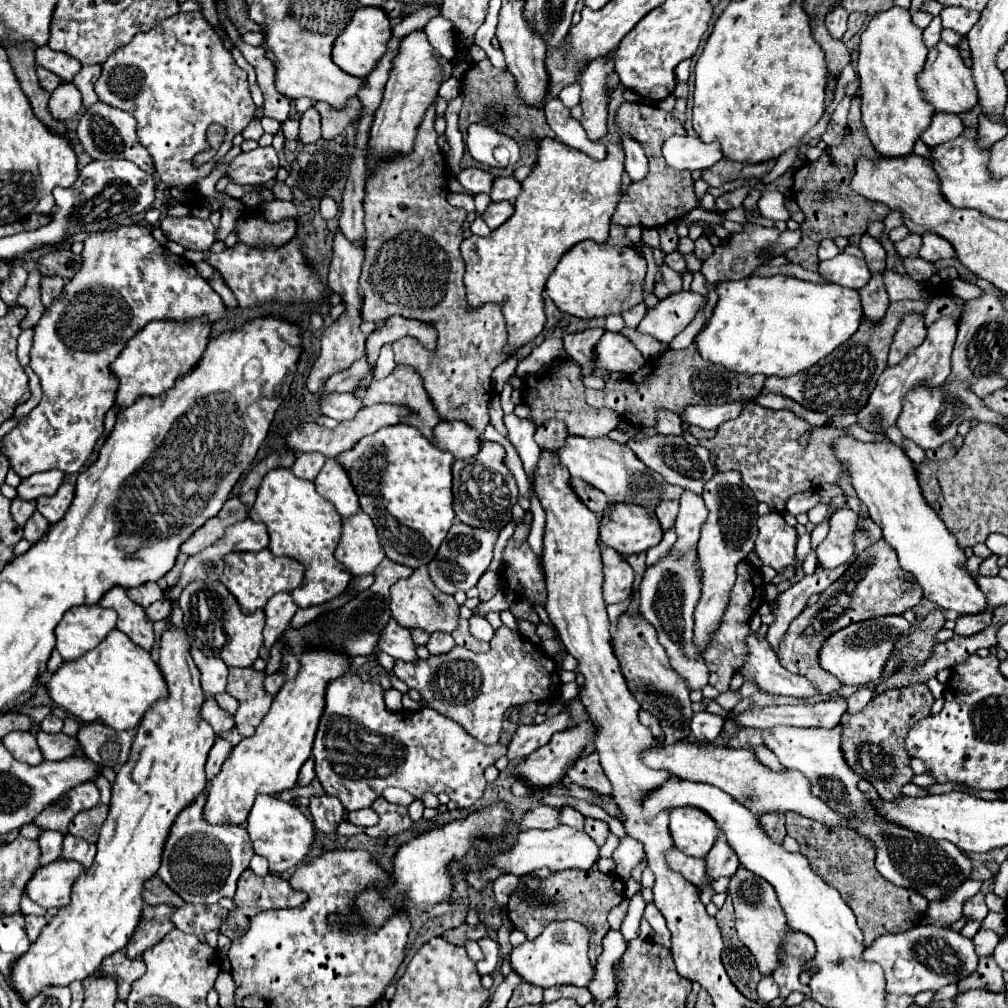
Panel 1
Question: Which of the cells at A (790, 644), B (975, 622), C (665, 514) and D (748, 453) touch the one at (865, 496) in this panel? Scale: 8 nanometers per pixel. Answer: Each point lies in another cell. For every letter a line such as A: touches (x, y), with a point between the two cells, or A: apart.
A: touches (902, 567)
B: touches (974, 614)
C: apart
D: touches (853, 436)

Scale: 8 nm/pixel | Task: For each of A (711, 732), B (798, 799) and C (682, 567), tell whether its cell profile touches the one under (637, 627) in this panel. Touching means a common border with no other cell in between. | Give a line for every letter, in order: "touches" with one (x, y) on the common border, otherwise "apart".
A: touches (689, 725)
B: touches (675, 741)
C: touches (666, 652)

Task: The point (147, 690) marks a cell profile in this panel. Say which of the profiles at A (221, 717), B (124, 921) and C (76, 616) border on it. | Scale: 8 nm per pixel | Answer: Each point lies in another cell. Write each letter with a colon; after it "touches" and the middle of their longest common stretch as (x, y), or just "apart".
A: apart
B: touches (157, 699)
C: touches (91, 649)

